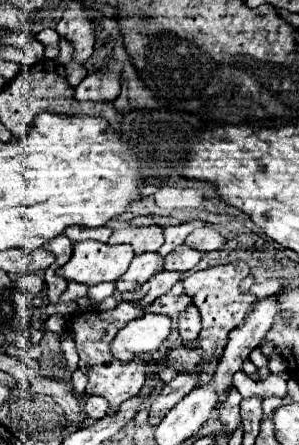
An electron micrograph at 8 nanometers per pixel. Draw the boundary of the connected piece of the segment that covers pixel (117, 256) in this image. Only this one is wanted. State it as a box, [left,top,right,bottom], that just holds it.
[57,241,135,287]

